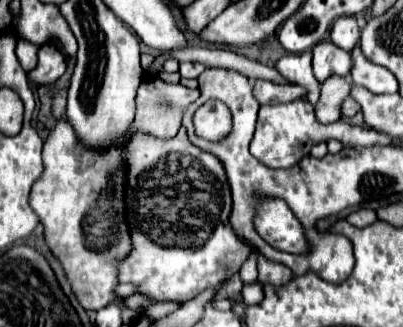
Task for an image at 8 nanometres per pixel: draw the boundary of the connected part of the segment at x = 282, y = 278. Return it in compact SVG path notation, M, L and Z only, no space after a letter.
M258 256L258 282L260 284L272 284L272 286L286 286L292 280L292 272L272 260L266 260L266 256Z

